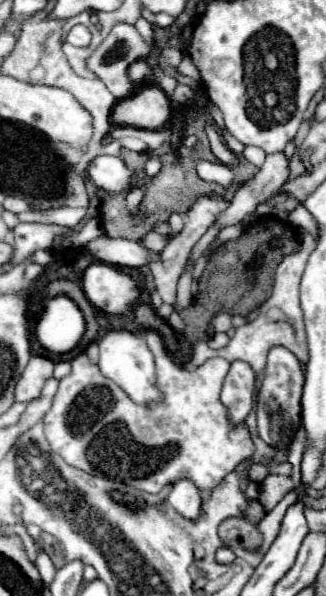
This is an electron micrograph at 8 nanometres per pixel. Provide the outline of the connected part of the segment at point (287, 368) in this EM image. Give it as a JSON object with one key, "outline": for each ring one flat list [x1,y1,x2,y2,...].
{"outline":[[273,346,269,350,265,370,267,370,265,386,261,386,259,390,259,404,257,404,257,428,259,436,267,444,283,448,291,440,291,430,297,428,301,422,301,392,305,378,297,356,285,346]]}

